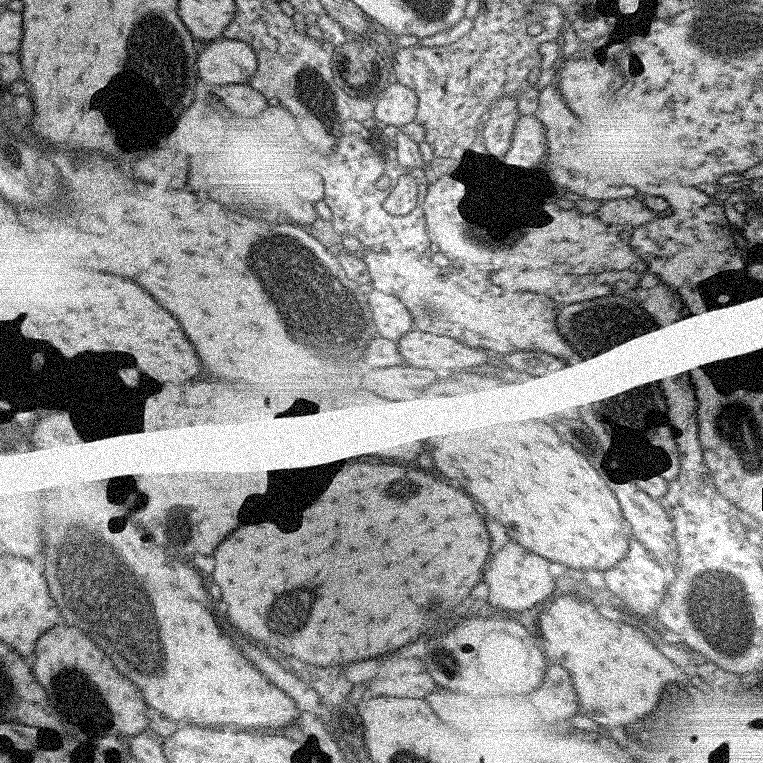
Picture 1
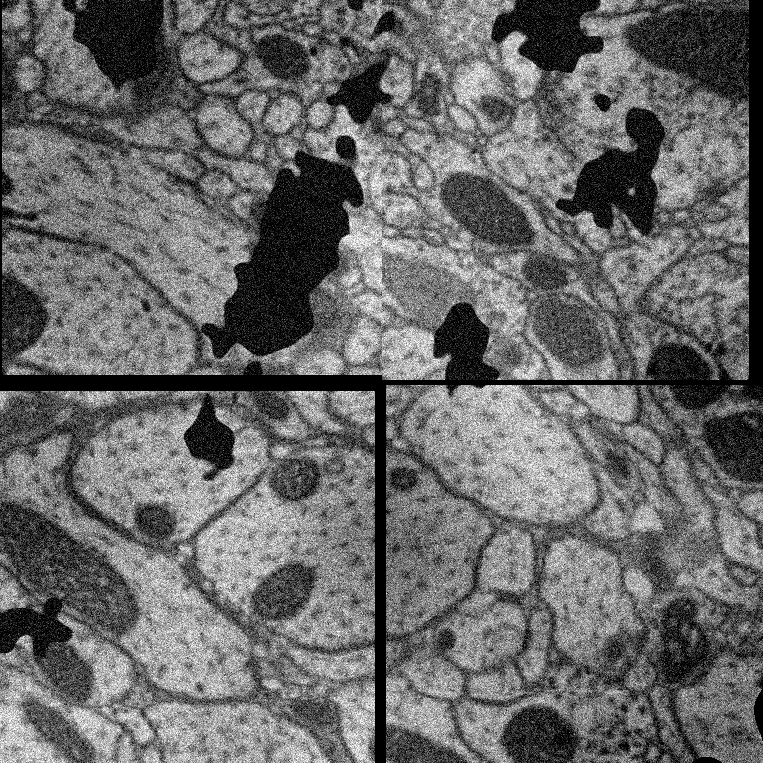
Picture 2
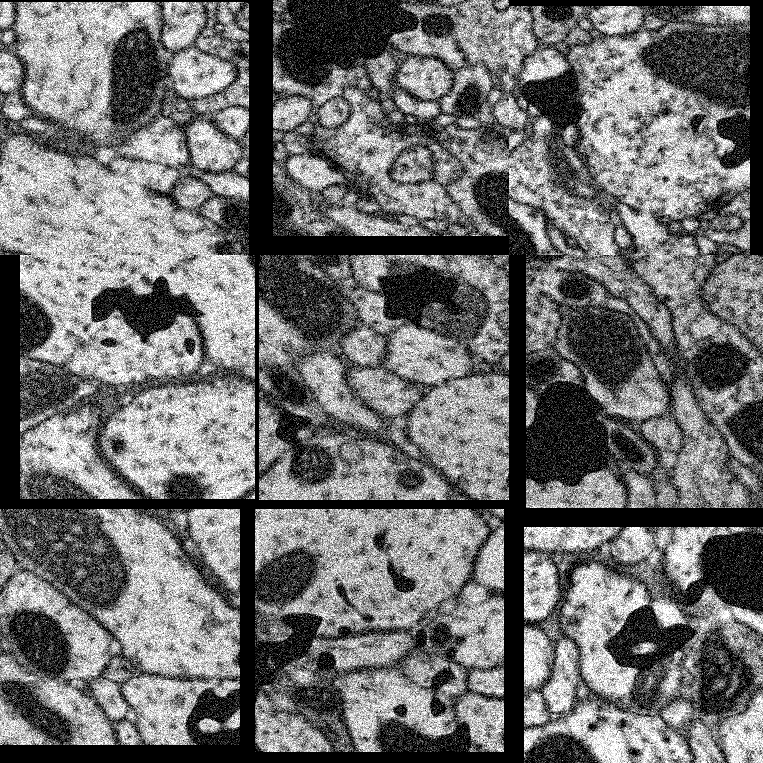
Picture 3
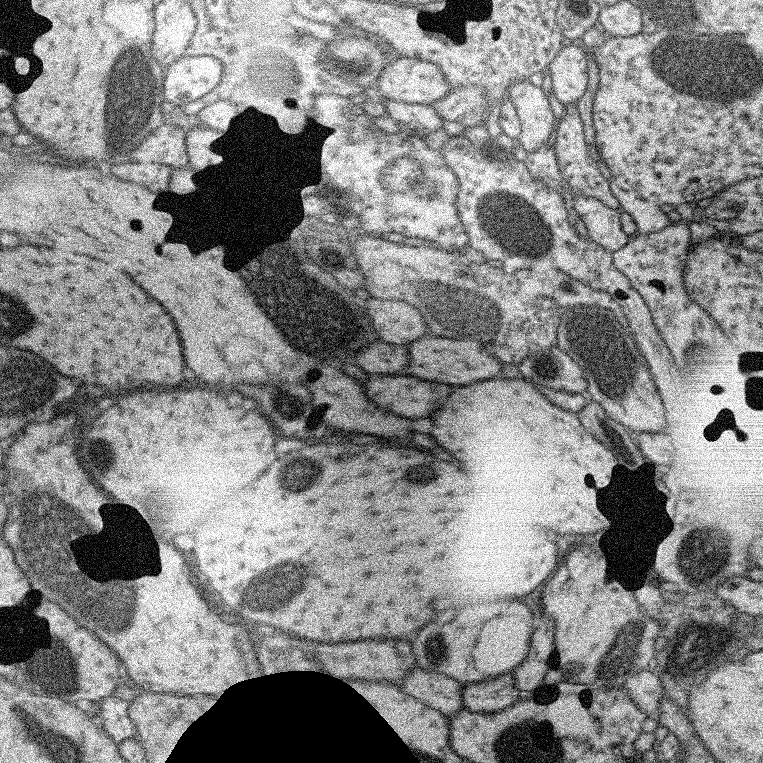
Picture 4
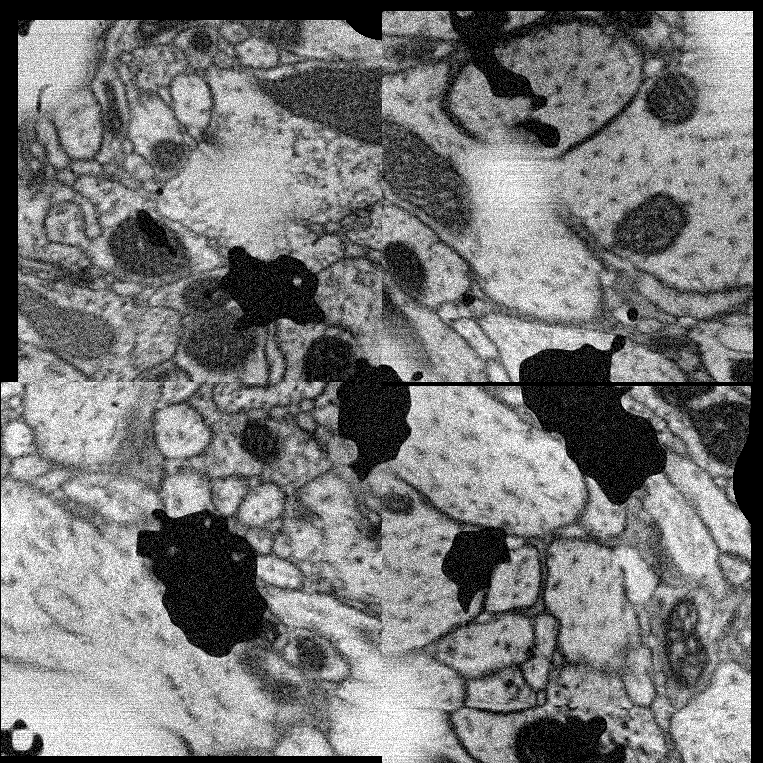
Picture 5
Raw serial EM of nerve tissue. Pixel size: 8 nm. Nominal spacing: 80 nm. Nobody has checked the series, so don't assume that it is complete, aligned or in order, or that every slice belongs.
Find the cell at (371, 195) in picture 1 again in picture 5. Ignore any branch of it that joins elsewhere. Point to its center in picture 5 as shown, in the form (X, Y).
(345, 557)

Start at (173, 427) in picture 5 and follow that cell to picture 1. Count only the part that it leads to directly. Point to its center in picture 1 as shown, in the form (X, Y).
(229, 62)

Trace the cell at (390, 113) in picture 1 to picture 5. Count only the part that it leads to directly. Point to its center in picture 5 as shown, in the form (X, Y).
(79, 123)

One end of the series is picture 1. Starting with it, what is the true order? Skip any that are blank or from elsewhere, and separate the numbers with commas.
1, 4, 3, 2, 5

